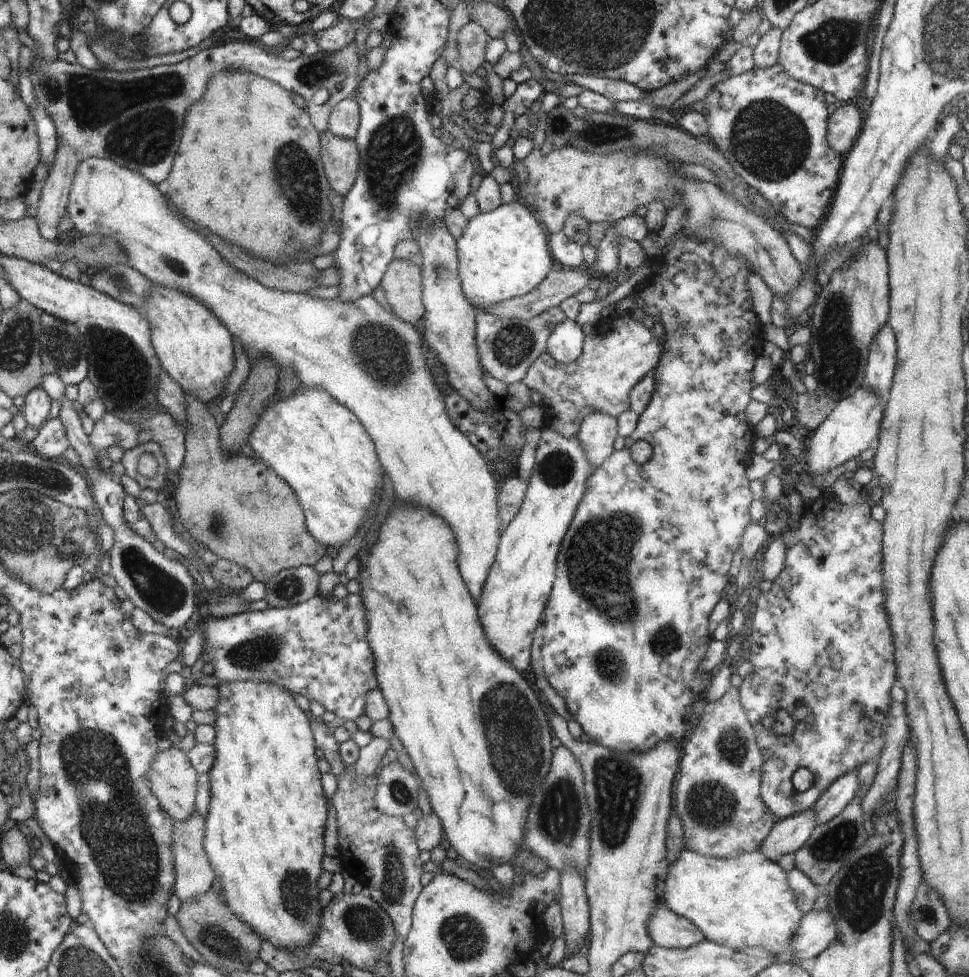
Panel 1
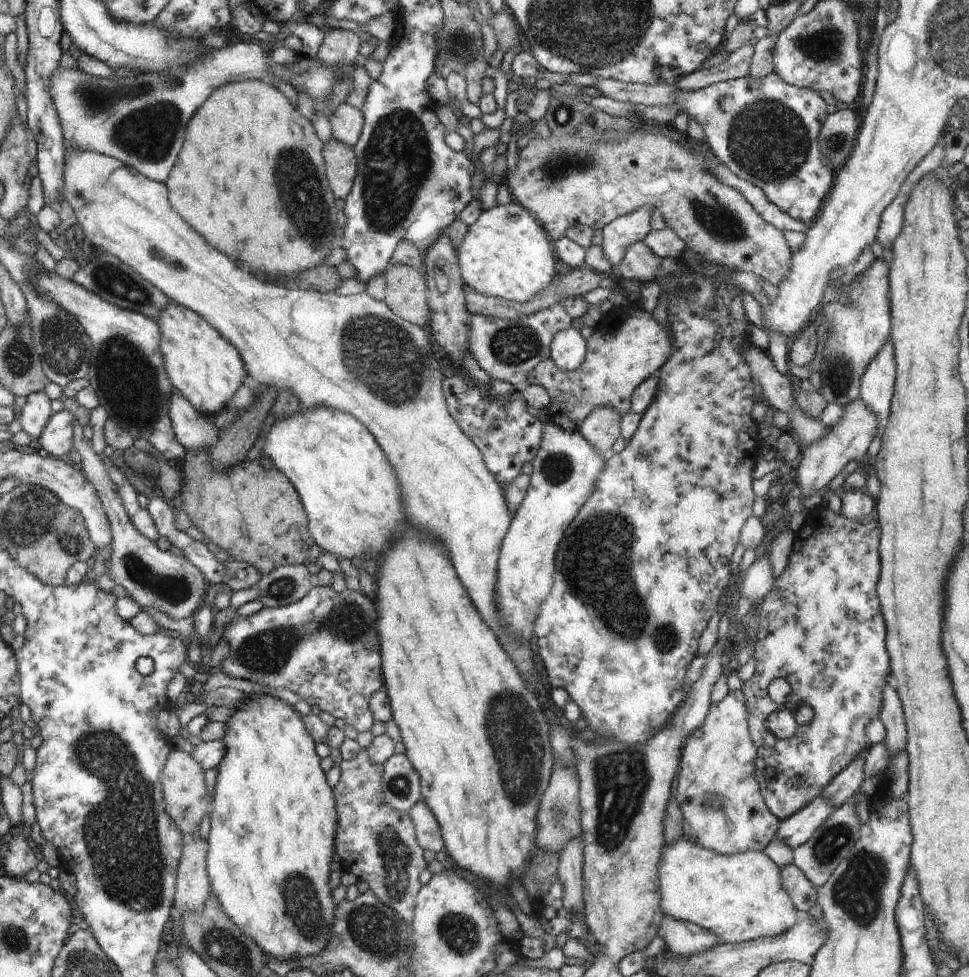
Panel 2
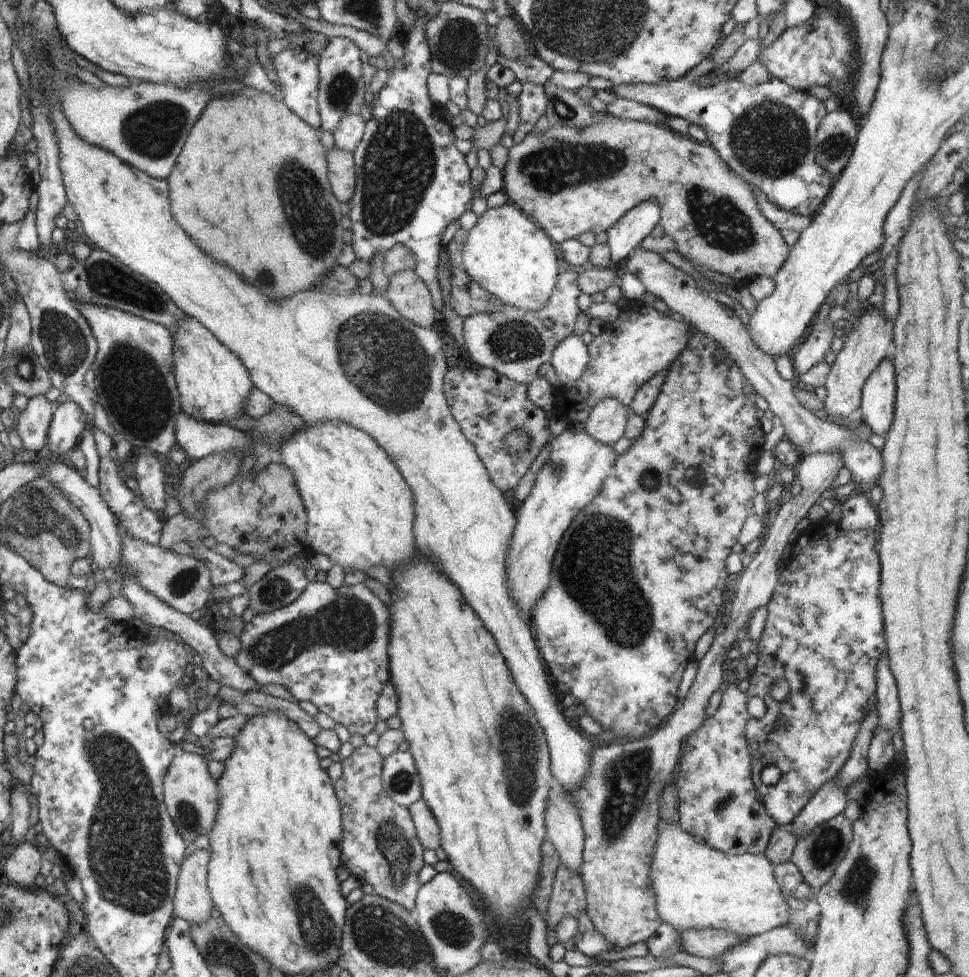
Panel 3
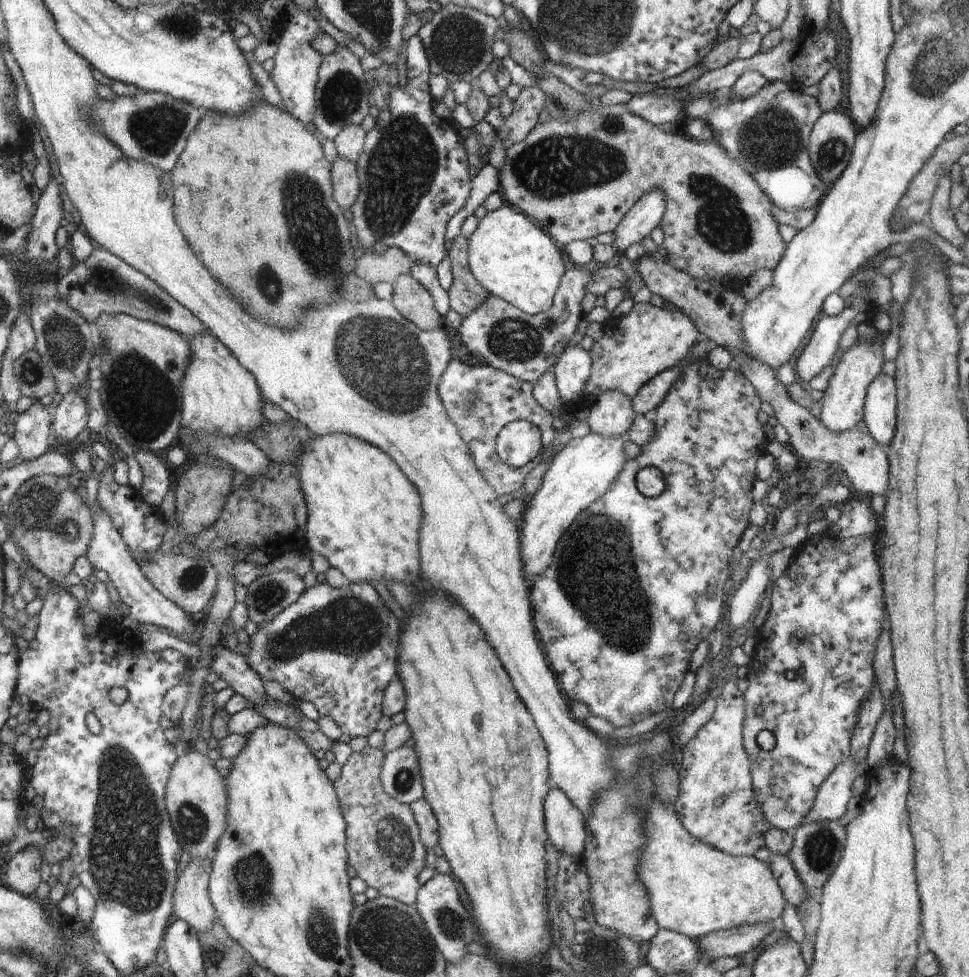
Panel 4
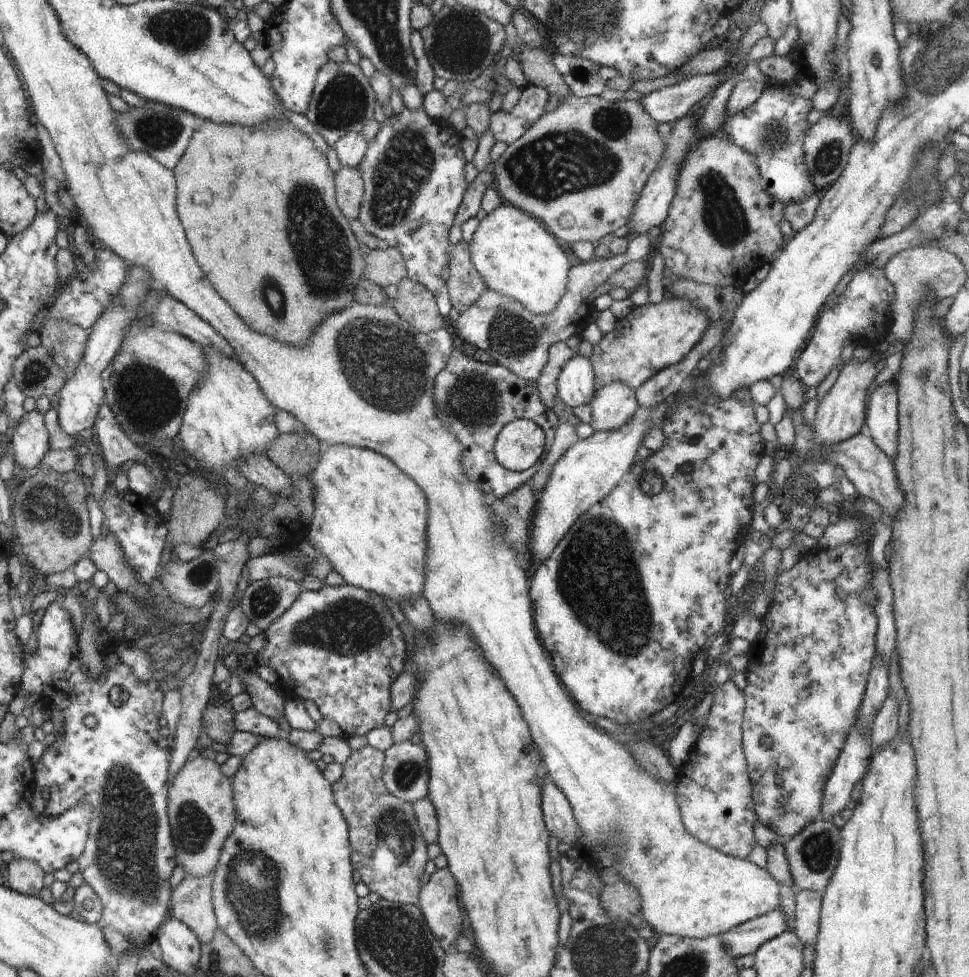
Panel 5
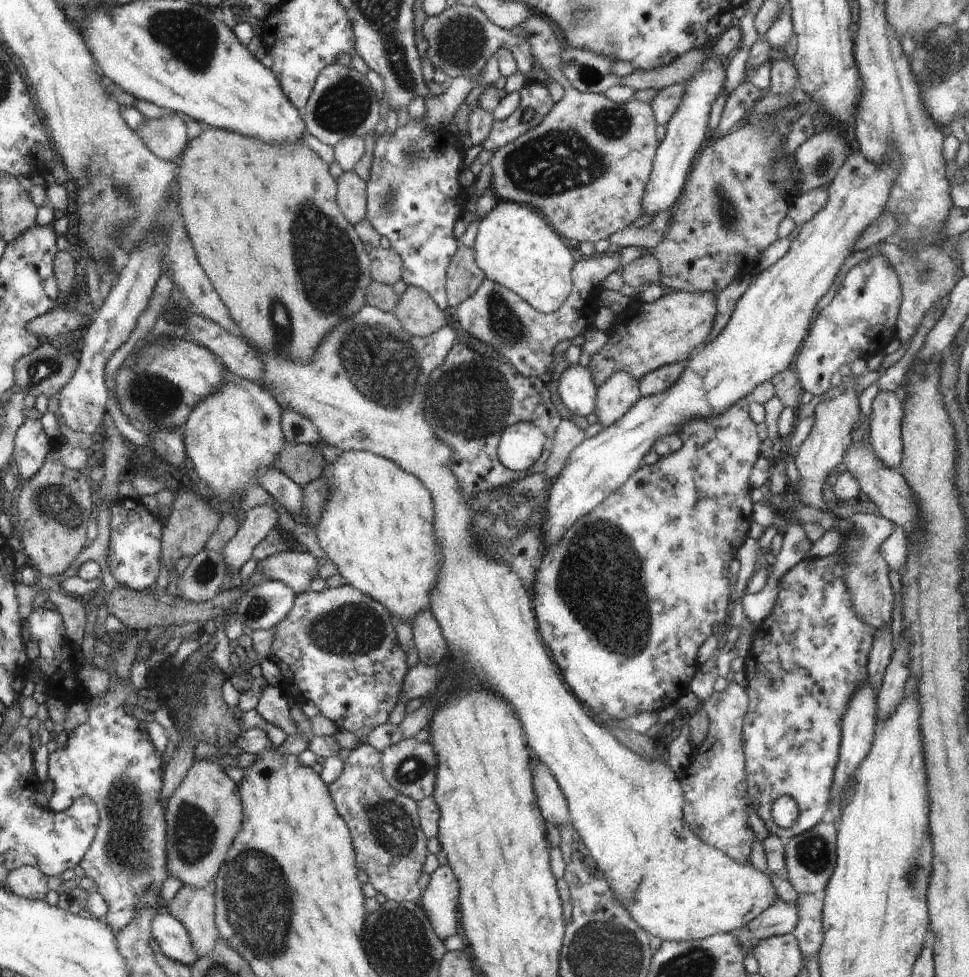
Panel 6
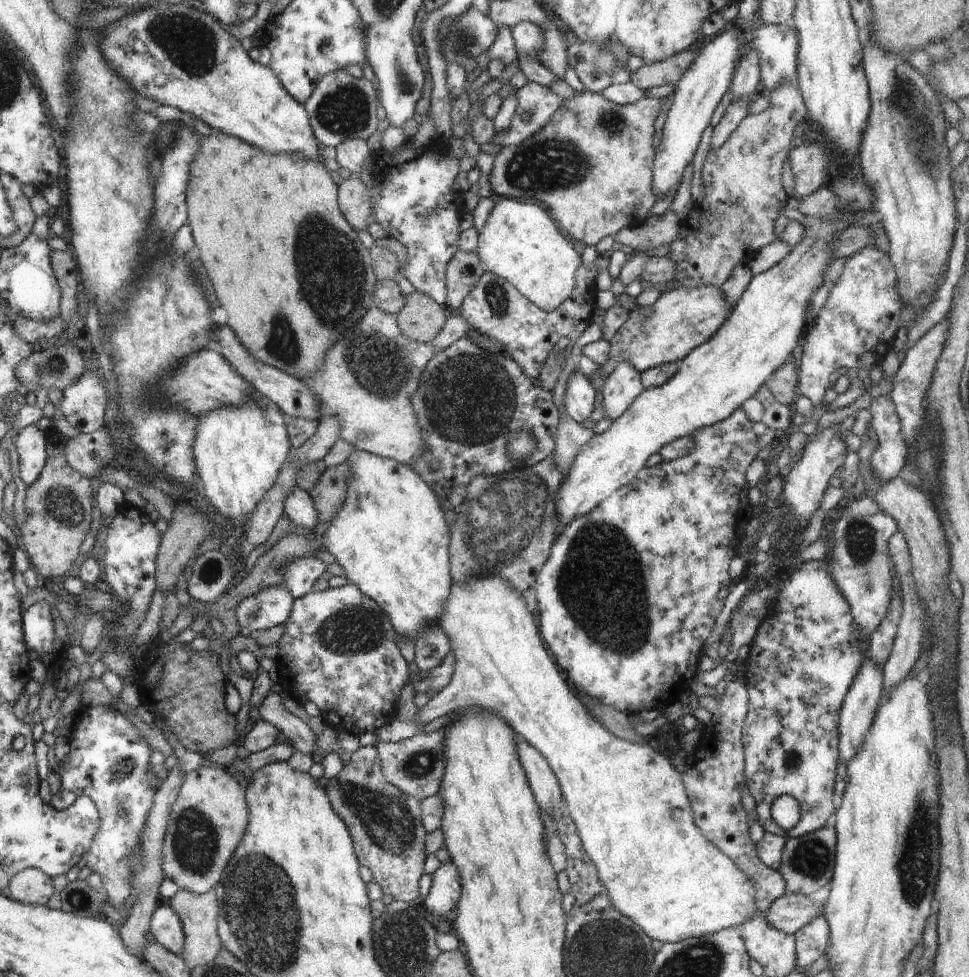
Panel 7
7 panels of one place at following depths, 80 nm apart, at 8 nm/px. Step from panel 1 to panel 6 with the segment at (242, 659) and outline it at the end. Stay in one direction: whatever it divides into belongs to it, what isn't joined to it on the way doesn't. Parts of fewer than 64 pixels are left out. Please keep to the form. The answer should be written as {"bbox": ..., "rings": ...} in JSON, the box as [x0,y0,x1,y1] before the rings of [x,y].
{"bbox":[266,584,409,739],"rings":[[[347,584],[331,589],[326,587],[321,592],[305,591],[304,593],[296,595],[292,610],[290,610],[278,625],[270,629],[275,630],[275,633],[273,634],[273,643],[270,652],[266,658],[272,660],[276,665],[280,660],[280,668],[286,670],[286,672],[290,672],[290,680],[292,680],[292,684],[296,686],[296,690],[298,690],[306,700],[312,700],[320,714],[334,721],[334,724],[342,734],[352,733],[360,739],[363,736],[368,736],[372,729],[389,721],[390,713],[394,710],[394,707],[398,704],[400,699],[404,675],[409,669],[406,663],[406,653],[399,644],[396,644],[396,631],[390,621],[391,615],[391,612],[383,604],[380,604],[380,602],[369,597],[367,594],[360,592],[360,589],[354,588],[352,585]]]}

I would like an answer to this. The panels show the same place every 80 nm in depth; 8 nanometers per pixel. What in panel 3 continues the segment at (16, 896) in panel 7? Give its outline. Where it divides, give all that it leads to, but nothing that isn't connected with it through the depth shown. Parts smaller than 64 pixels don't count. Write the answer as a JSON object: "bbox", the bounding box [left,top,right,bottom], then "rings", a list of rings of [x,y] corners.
{"bbox":[2,841,44,888],"rings":[[[28,841],[17,843],[9,849],[3,860],[2,874],[10,884],[20,888],[36,888],[36,877],[40,874],[41,864],[44,860],[39,845],[32,845]]]}

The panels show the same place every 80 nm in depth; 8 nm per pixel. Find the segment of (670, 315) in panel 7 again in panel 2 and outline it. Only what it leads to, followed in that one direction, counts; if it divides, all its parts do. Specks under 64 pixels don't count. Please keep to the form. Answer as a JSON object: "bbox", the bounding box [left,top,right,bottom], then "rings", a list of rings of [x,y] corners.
{"bbox":[525,311,671,431],"rings":[[[645,311],[632,312],[624,320],[618,318],[614,324],[602,321],[598,330],[594,330],[593,335],[585,341],[587,355],[576,370],[560,370],[548,357],[536,364],[525,378],[525,385],[540,385],[548,391],[551,401],[546,413],[552,423],[565,431],[579,430],[581,422],[598,407],[614,409],[620,416],[630,411],[632,393],[668,360],[671,353],[671,328],[667,324],[656,323],[652,315]]]}

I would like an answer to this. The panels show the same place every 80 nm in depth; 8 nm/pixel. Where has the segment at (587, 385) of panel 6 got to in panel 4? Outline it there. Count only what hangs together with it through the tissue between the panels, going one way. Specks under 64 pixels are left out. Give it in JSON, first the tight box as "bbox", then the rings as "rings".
{"bbox":[552,344,592,404],"rings":[[[567,344],[552,366],[556,388],[563,404],[576,404],[590,376],[592,361],[589,352],[578,345]]]}

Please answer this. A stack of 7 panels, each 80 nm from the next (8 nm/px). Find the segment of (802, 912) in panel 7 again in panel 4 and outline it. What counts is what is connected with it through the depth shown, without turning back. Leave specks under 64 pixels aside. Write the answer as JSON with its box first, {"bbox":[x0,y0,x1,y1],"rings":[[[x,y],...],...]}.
{"bbox":[692,924,776,959],"rings":[[[765,924],[742,925],[741,927],[734,927],[728,930],[720,929],[692,940],[697,943],[700,952],[703,952],[712,959],[716,959],[720,956],[743,955],[751,951],[752,948],[757,947],[774,929],[776,929],[775,926]]]}

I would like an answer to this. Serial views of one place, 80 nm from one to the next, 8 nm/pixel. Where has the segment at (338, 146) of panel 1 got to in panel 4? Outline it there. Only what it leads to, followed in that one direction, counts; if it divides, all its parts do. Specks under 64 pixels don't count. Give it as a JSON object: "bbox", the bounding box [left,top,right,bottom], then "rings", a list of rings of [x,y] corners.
{"bbox":[331,157,360,210],"rings":[[[336,157],[331,162],[334,200],[342,210],[350,209],[360,190],[357,166],[347,158]]]}

